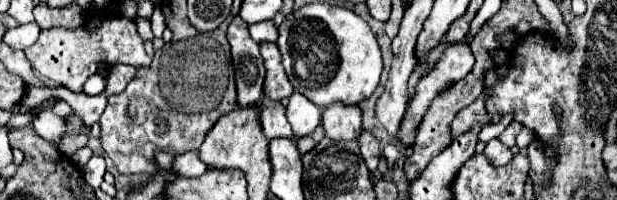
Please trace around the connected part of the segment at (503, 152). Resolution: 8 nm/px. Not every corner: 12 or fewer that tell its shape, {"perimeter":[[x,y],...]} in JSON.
{"perimeter":[[500,139],[488,141],[484,155],[492,165],[512,159],[510,147]]}

